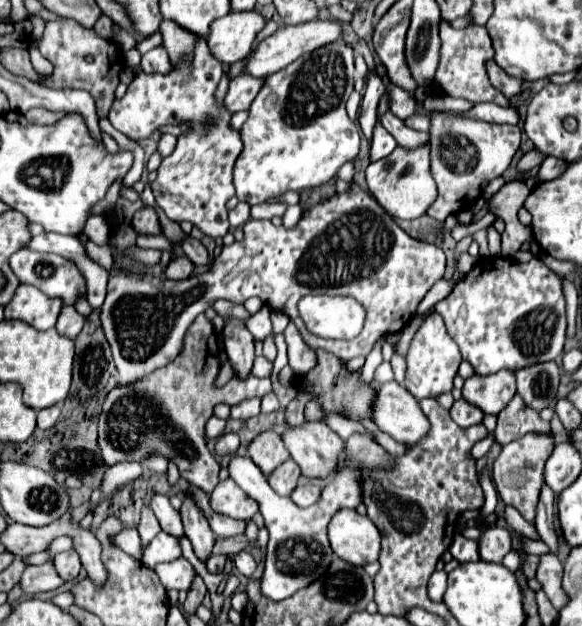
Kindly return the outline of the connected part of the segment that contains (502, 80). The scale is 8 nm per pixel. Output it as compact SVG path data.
M493 59L487 61L485 67L487 67L487 75L489 75L493 87L497 87L505 97L511 99L511 97L515 97L517 93L521 93L521 85L523 85L521 79L515 79L515 77L511 77L511 75L505 75L505 71L503 71L501 67L497 67L497 63L495 63Z

